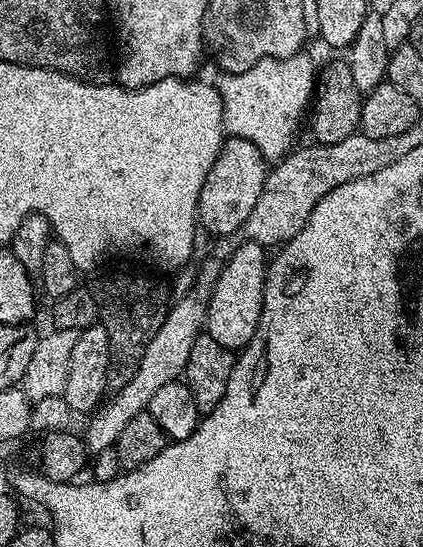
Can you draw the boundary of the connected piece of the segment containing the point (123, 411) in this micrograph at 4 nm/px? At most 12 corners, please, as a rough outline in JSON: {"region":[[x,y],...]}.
{"region":[[221,260],[169,306],[138,373],[91,412],[89,452],[115,447],[162,385],[179,380],[208,318]]}

